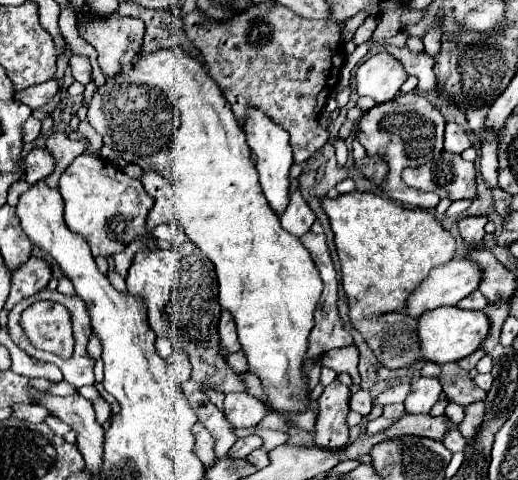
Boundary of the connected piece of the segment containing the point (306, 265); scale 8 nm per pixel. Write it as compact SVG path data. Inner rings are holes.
M181 45L165 47L149 55L137 55L137 61L131 67L123 69L115 77L107 77L105 85L97 87L89 101L87 121L103 137L103 145L117 151L121 159L139 165L143 171L153 169L169 179L175 191L175 217L185 229L189 241L193 241L215 265L219 303L223 309L231 311L237 323L249 371L263 383L265 403L269 403L275 411L301 411L301 407L307 407L307 377L301 367L307 351L307 337L313 329L313 311L323 283L299 237L289 235L279 225L279 215L289 203L289 167L293 163L289 135L257 107L247 109L247 119L241 127L229 101L223 97L219 85L209 77L205 65L193 59ZM249 147L257 155L257 171L253 167Z

